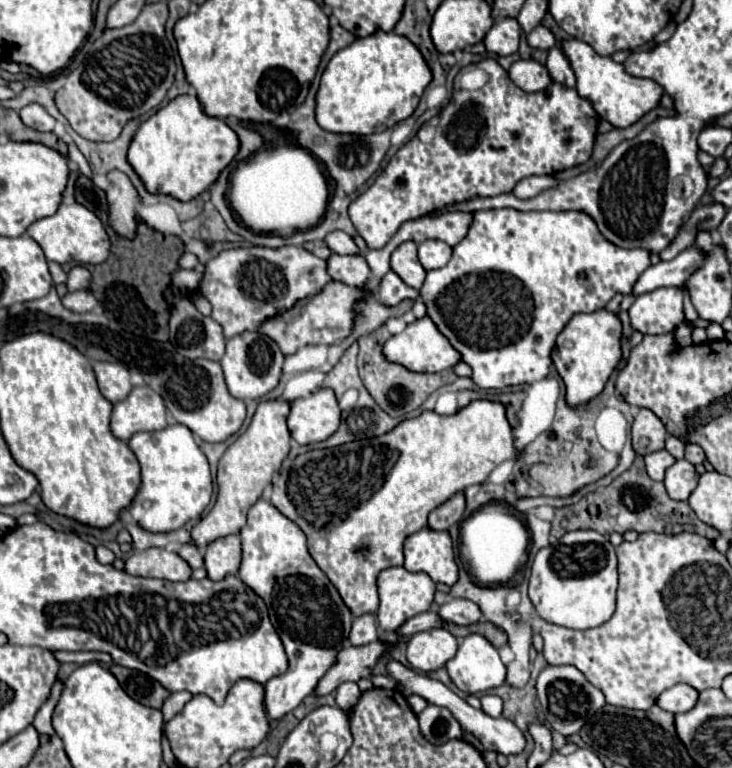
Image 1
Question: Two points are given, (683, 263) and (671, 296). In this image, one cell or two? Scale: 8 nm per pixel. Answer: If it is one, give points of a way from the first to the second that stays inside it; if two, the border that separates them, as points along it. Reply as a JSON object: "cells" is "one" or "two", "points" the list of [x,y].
{"cells":"two","points":[[635,298],[639,297],[639,295],[644,295],[645,293],[655,291],[655,289],[660,289],[661,287],[682,288]]}

